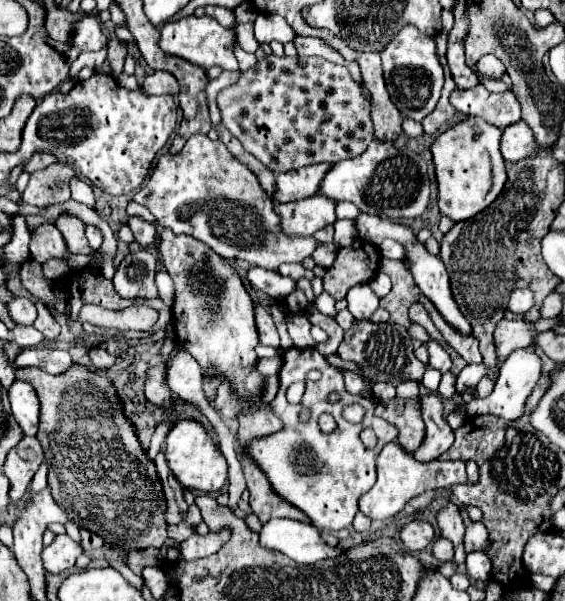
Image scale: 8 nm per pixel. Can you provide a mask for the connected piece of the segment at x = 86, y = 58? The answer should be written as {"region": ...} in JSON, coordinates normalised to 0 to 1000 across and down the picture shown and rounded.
{"region":[[[181,78],[177,85],[166,85],[166,88],[159,88],[159,85],[142,88],[138,98],[124,111],[124,131],[127,135],[138,135],[138,121],[142,121],[145,111],[166,111],[166,115],[173,115],[184,105],[188,92],[191,92],[191,82],[188,78]]]}

